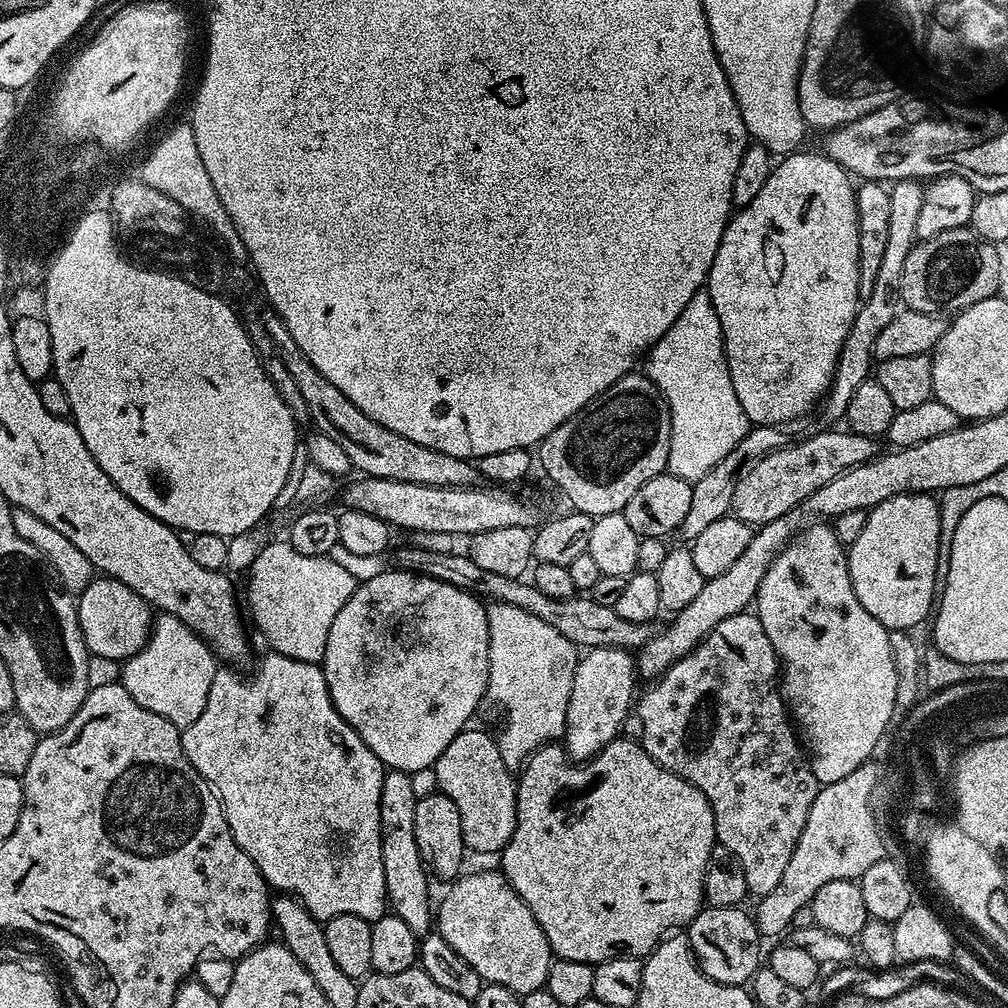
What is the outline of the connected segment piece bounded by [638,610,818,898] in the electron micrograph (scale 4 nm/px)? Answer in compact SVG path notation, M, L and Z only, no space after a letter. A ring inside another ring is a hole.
M745 610L718 622L708 636L688 655L674 661L642 696L643 692L638 700L640 720L644 723L639 743L654 762L706 794L714 814L716 839L738 858L749 893L756 898L770 894L782 882L790 854L794 854L794 846L802 838L818 785L778 687L776 651L755 611Z

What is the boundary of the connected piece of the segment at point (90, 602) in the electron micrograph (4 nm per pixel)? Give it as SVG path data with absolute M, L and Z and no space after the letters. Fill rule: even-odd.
M97 575L78 594L76 613L82 630L84 644L93 656L110 658L123 662L138 654L142 646L146 646L148 634L152 631L154 612L130 586L122 586L122 582L111 580L106 575Z

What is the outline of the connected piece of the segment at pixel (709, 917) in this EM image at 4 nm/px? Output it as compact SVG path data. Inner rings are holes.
M701 907L700 913L687 925L686 935L696 963L714 982L719 984L747 985L752 975L762 967L760 943L762 937L755 919L739 908Z

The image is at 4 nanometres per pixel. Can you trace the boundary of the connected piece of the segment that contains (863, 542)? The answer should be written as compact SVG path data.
M907 492L905 496L895 496L886 502L882 502L877 508L871 509L866 518L866 526L862 526L862 534L858 534L858 538L847 549L848 553L848 569L850 570L850 578L854 586L854 594L858 598L858 602L862 602L862 606L870 614L874 614L874 618L878 618L878 622L882 622L882 626L889 630L916 630L916 627L929 619L930 613L934 608L934 601L937 599L938 590L934 586L934 578L938 570L938 542L940 541L940 505L931 495L923 492Z

